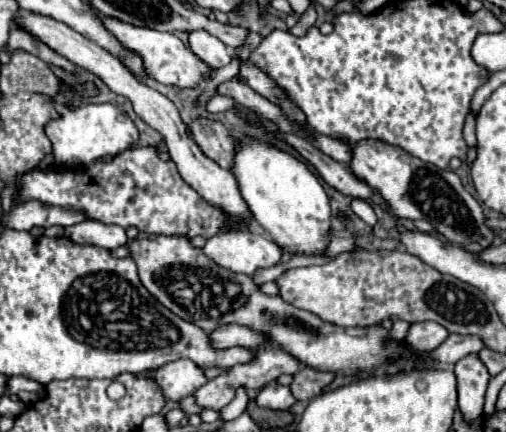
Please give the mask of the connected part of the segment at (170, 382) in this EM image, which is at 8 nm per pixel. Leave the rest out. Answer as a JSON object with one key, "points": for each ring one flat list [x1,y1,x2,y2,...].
{"points":[[187,358,161,366,153,378,161,388,161,394,167,400,175,400,175,402,185,396,191,396,199,386,207,382,205,372]]}

